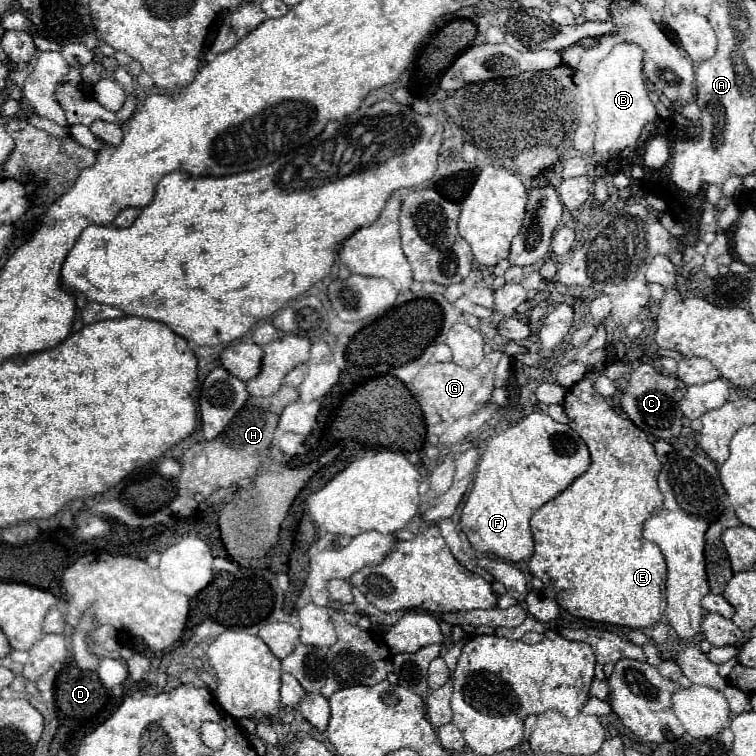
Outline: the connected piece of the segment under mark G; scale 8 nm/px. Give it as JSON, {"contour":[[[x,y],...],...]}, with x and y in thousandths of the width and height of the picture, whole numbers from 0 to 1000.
{"contour":[[[586,425],[583,439],[575,450],[574,467],[579,479],[591,479],[591,481],[567,481],[567,484],[557,487],[549,505],[544,508],[544,516],[554,526],[554,532],[575,537],[578,545],[583,548],[586,558],[591,558],[591,561],[597,561],[618,548],[626,548],[631,540],[636,540],[642,532],[649,529],[649,519],[655,513],[655,487],[665,471],[663,463],[655,463],[655,466],[644,468],[642,476],[631,487],[623,487],[623,489],[599,481],[597,462],[589,455],[589,444],[594,431],[602,431],[602,429],[587,429]]]}

